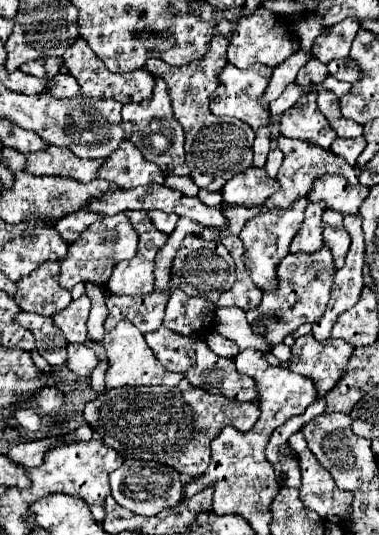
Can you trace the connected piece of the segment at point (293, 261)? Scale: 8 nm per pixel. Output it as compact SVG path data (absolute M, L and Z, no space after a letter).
M321 245L321 249L317 249L315 253L287 255L277 269L279 281L287 281L287 285L281 283L277 287L277 291L273 291L271 295L263 295L261 305L257 309L247 311L247 321L249 323L263 323L269 329L265 339L271 345L281 343L299 325L315 323L323 315L323 311L327 307L329 289L331 289L335 271L337 269L333 265L333 257L331 257L331 251L327 249L327 245Z

